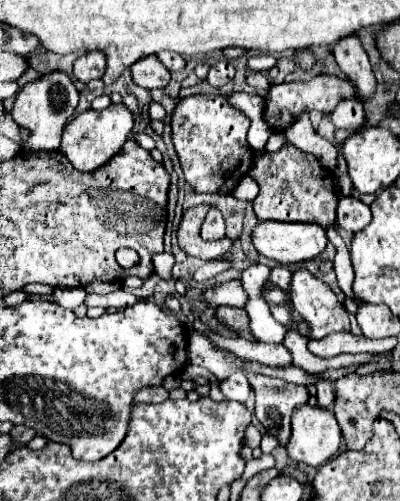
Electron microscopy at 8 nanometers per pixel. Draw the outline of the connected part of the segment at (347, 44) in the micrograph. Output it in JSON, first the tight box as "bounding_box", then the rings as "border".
{"bounding_box":[334,36,376,104],"border":[[[346,36],[334,46],[334,58],[340,70],[354,84],[356,98],[364,104],[376,92],[376,78],[372,66],[368,62],[368,54],[360,46],[356,36]]]}

